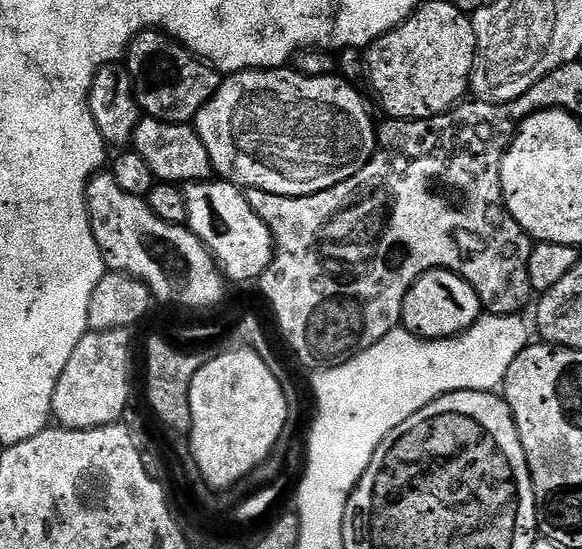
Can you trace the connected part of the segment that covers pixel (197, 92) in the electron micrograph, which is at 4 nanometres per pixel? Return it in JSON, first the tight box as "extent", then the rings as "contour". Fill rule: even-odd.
{"extent":[125,30,221,124],"contour":[[[148,30],[139,33],[125,53],[125,67],[131,79],[131,89],[135,91],[135,101],[144,117],[163,120],[167,124],[191,124],[195,116],[217,94],[221,83],[220,73],[216,72],[206,60],[193,55],[178,40],[158,31]]]}

